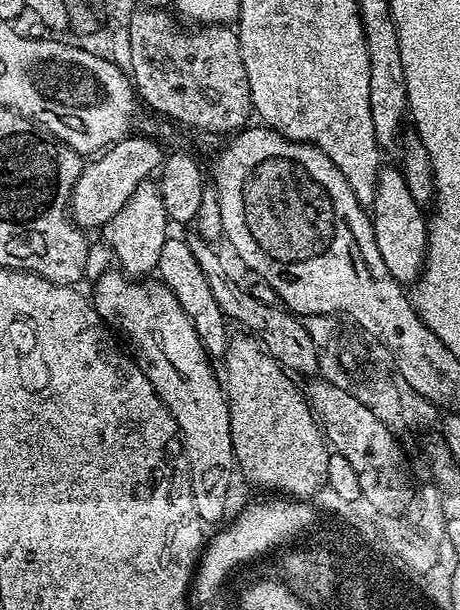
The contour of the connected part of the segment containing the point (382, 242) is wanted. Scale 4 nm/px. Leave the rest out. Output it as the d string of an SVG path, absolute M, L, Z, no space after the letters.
M382 166L371 208L371 230L375 233L377 255L383 257L385 271L391 273L396 283L416 283L425 267L425 248L429 246L429 224L426 212L411 197L400 166Z

